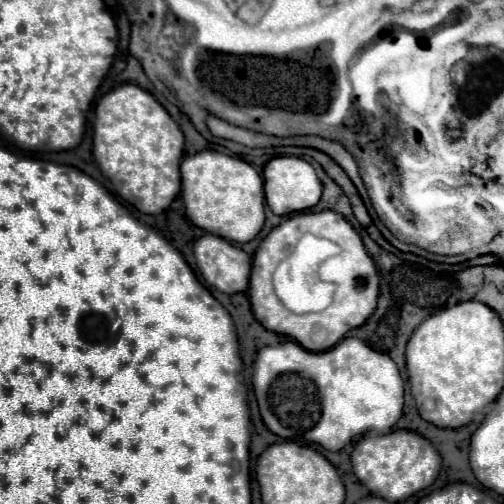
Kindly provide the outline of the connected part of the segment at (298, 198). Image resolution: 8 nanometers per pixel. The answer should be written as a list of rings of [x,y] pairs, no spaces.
[[[274,157],[264,167],[264,193],[268,207],[276,215],[290,215],[314,207],[322,195],[322,183],[314,173],[314,167],[298,157]]]

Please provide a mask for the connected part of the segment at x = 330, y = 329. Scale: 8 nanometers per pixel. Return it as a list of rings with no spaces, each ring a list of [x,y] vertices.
[[[298,213],[286,219],[282,225],[274,227],[262,241],[260,249],[254,253],[248,297],[254,317],[264,329],[292,337],[308,351],[326,351],[336,345],[336,339],[340,339],[340,335],[346,335],[350,329],[360,327],[372,315],[378,299],[378,285],[380,277],[374,261],[366,253],[360,235],[340,213]]]

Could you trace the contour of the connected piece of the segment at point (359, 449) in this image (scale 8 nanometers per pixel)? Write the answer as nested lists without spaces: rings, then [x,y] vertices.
[[[396,429],[386,435],[360,439],[352,451],[352,467],[358,481],[370,493],[398,503],[434,483],[440,471],[440,455],[422,435],[406,429]]]

